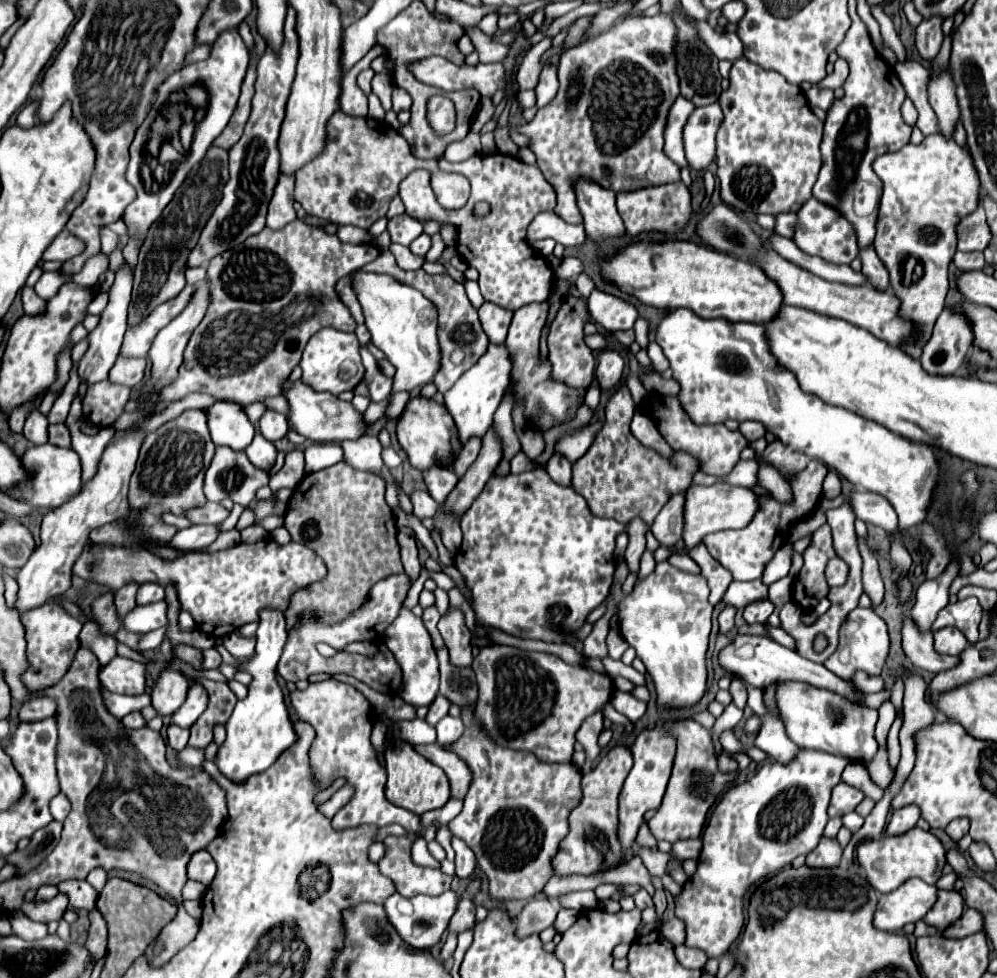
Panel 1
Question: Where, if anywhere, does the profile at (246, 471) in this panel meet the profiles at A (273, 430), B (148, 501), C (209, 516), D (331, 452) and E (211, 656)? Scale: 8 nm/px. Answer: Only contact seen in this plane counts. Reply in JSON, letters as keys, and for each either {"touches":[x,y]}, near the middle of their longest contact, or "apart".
{"A":"apart","B":{"touches":[204,475]},"C":{"touches":[213,501]},"D":"apart","E":"apart"}

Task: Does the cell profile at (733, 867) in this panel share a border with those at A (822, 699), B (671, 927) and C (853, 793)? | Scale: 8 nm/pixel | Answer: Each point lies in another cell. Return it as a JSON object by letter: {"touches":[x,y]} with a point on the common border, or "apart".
{"A":{"touches":[827,752]},"B":{"touches":[679,920]},"C":{"touches":[829,798]}}

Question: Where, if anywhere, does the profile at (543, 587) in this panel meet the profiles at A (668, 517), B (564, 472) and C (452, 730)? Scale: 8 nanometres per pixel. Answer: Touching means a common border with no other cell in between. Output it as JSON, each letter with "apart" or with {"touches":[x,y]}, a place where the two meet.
{"A":"apart","B":{"touches":[555,481]},"C":"apart"}

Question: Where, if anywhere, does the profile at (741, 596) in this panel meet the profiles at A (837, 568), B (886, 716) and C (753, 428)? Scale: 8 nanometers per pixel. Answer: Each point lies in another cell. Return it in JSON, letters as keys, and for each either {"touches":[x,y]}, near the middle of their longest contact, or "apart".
{"A":"apart","B":"apart","C":"apart"}

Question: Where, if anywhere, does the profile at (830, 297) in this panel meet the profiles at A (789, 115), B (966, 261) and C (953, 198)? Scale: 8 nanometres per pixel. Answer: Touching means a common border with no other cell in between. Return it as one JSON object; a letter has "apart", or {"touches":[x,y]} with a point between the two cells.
{"A":{"touches":[735,209]},"B":"apart","C":{"touches":[902,317]}}

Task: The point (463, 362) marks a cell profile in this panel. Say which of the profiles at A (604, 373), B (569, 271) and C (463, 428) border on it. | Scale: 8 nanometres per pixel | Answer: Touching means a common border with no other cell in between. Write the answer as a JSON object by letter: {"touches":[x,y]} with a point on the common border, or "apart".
{"A":"apart","B":"apart","C":{"touches":[468,369]}}

